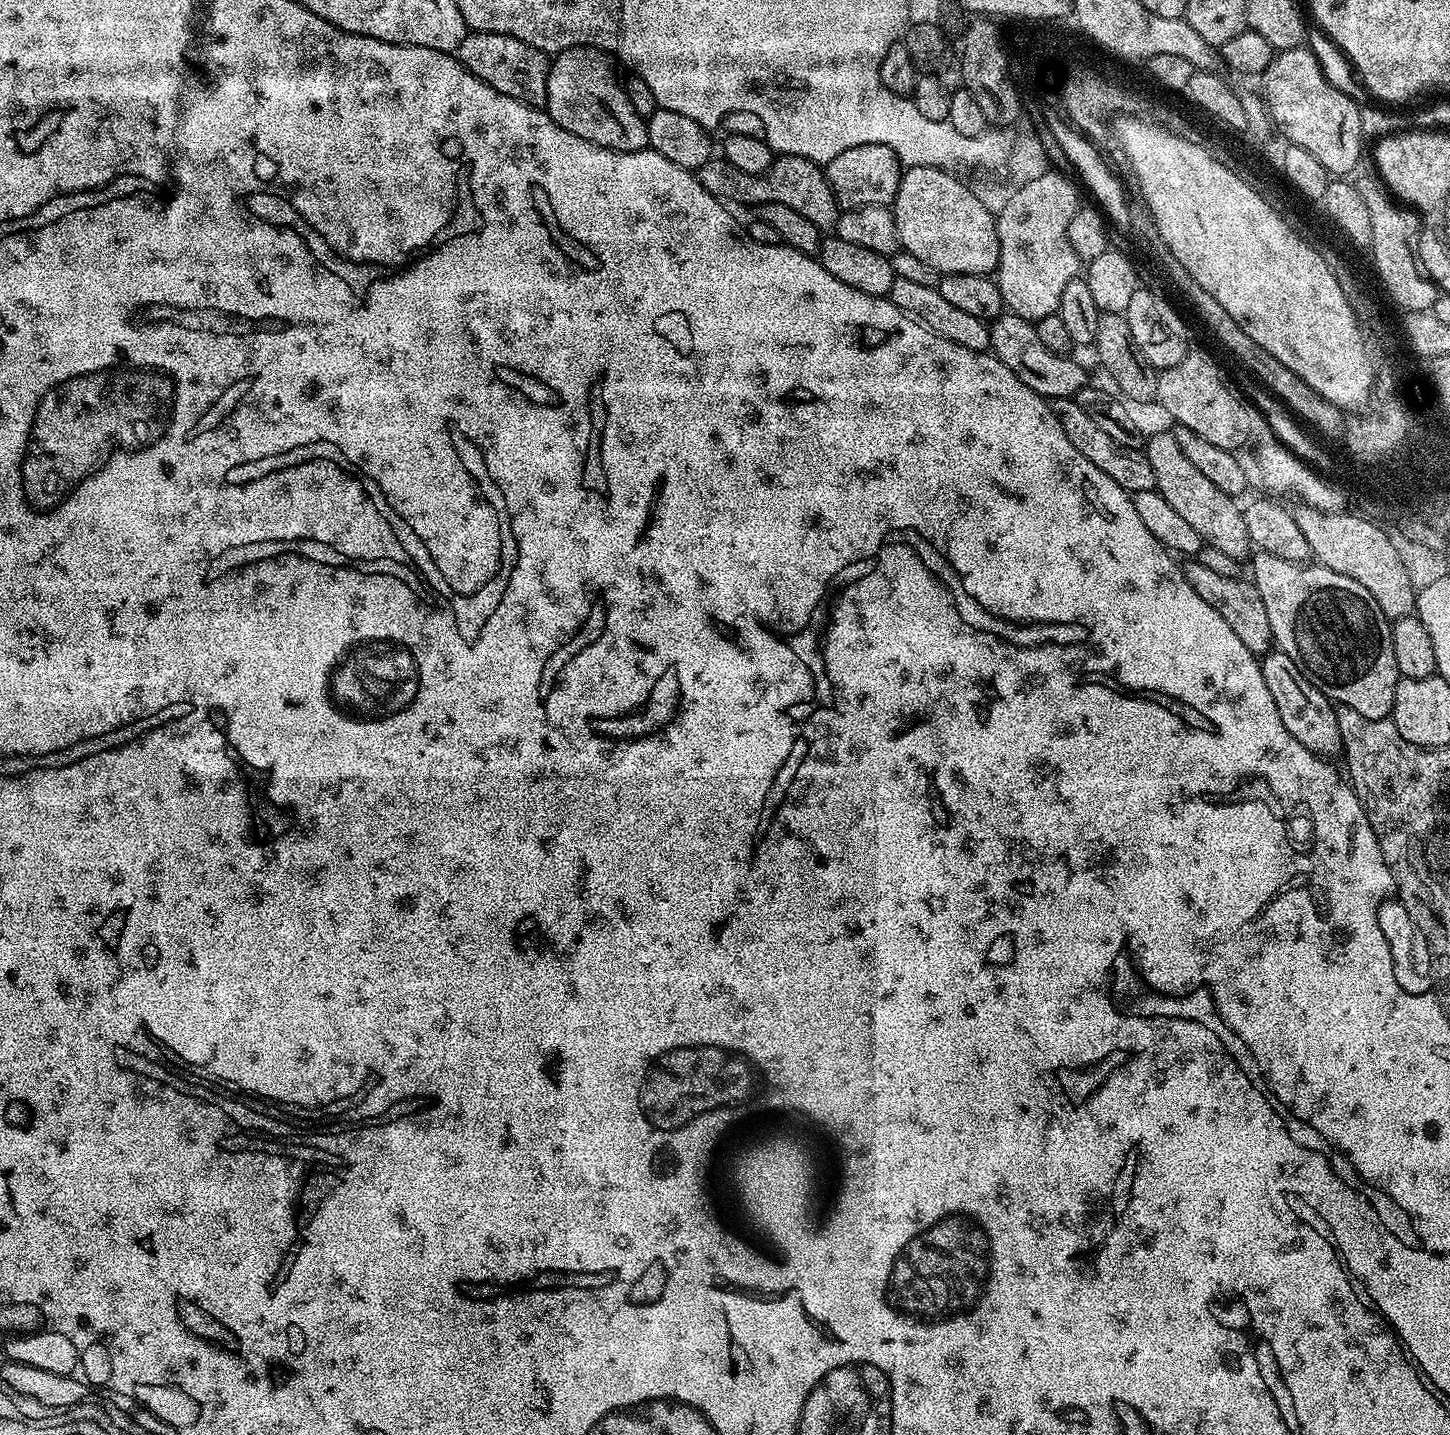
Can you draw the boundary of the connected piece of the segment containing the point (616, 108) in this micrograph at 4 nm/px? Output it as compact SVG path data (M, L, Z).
M571 48L555 53L548 70L546 111L554 123L562 126L562 130L570 130L570 134L578 134L578 138L586 138L586 142L599 148L615 152L643 152L649 147L646 120L631 105L625 85L616 77L617 65L614 60L612 65L608 56L611 55L603 48Z

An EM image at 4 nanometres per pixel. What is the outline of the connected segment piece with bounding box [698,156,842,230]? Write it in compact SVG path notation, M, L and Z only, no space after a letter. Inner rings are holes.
M780 156L773 159L763 176L742 174L742 170L738 170L738 166L730 166L728 160L711 158L698 169L698 179L703 188L721 202L733 200L736 204L790 206L790 210L798 210L802 218L810 218L810 222L822 230L835 229L836 219L842 211L836 203L836 195L832 193L825 169L801 156Z

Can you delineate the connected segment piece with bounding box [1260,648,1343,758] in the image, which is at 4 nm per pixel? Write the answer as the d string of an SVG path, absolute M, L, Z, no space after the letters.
M1276 648L1264 654L1260 670L1286 730L1289 730L1290 734L1302 743L1302 746L1306 746L1316 756L1325 758L1338 756L1343 751L1343 744L1333 701L1306 679L1294 660L1280 649Z

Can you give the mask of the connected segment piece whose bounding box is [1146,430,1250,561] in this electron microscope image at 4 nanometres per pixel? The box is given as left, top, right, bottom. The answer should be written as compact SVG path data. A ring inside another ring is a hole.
M1171 431L1160 432L1149 440L1147 437L1146 455L1154 470L1155 491L1159 492L1162 498L1166 498L1166 502L1170 502L1171 508L1193 530L1198 530L1207 547L1222 550L1222 554L1230 554L1230 558L1243 561L1249 555L1250 545L1241 505L1236 505L1237 501L1233 497L1214 486L1214 483L1182 454L1182 449L1175 442Z

